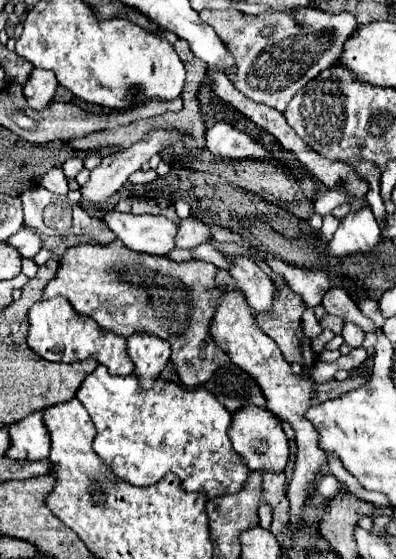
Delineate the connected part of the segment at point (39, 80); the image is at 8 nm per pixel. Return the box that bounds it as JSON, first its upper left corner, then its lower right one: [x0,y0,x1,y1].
[23,70,59,110]

